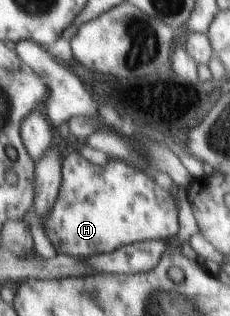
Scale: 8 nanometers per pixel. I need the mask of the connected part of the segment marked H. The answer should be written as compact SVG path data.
M77 151L65 157L63 177L60 195L42 225L58 254L92 257L130 243L166 240L180 233L174 197L138 165L116 158L108 158L103 165L94 164Z

